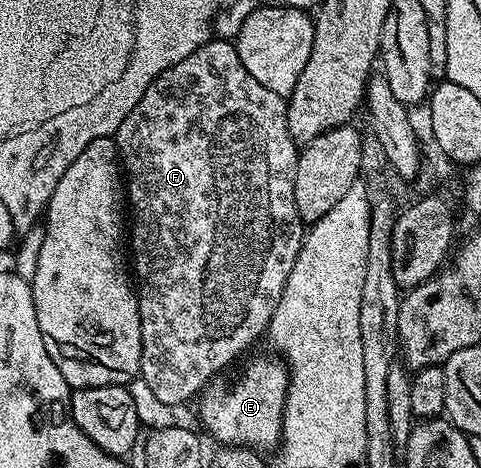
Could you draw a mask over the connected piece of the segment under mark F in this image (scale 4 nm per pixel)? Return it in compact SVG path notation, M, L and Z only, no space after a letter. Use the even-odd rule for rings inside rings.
M212 39L200 45L189 59L181 59L169 67L141 95L141 103L129 111L113 138L121 158L121 169L125 174L125 197L131 200L129 209L129 253L133 258L133 273L137 278L137 296L141 315L141 367L139 377L149 383L150 390L164 403L181 404L190 402L190 397L198 398L212 384L211 376L229 364L242 349L253 344L267 332L267 324L281 303L285 283L297 263L297 255L303 246L304 222L299 220L293 195L293 179L300 150L297 142L289 135L287 123L287 103L277 91L261 87L239 58L234 44L227 39Z

